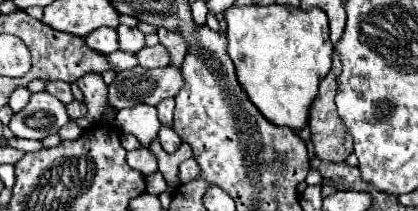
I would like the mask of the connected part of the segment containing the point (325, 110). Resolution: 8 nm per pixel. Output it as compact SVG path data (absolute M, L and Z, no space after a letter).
M332 53L332 69L320 83L320 91L310 107L310 133L316 149L316 157L324 161L344 161L352 153L352 137L346 131L340 115L336 113L334 95L338 89L338 75L342 61L338 53Z

